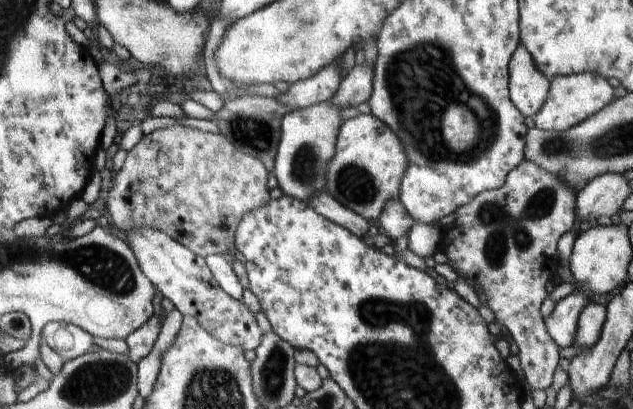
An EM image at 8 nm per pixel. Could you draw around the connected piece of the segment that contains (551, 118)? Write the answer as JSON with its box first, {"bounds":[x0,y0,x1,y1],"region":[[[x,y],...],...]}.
{"bounds":[535,72,614,131],"region":[[[592,72],[571,76],[556,76],[549,81],[549,92],[544,105],[536,114],[535,127],[546,131],[566,131],[598,113],[614,100],[614,88],[606,78]]]}

